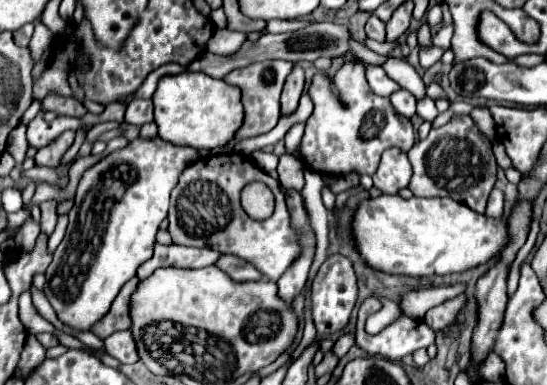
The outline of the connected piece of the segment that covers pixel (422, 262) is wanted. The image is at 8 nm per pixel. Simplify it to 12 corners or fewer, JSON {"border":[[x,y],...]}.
{"border":[[450,197],[362,201],[368,265],[410,277],[470,271],[510,241],[504,217]]}

